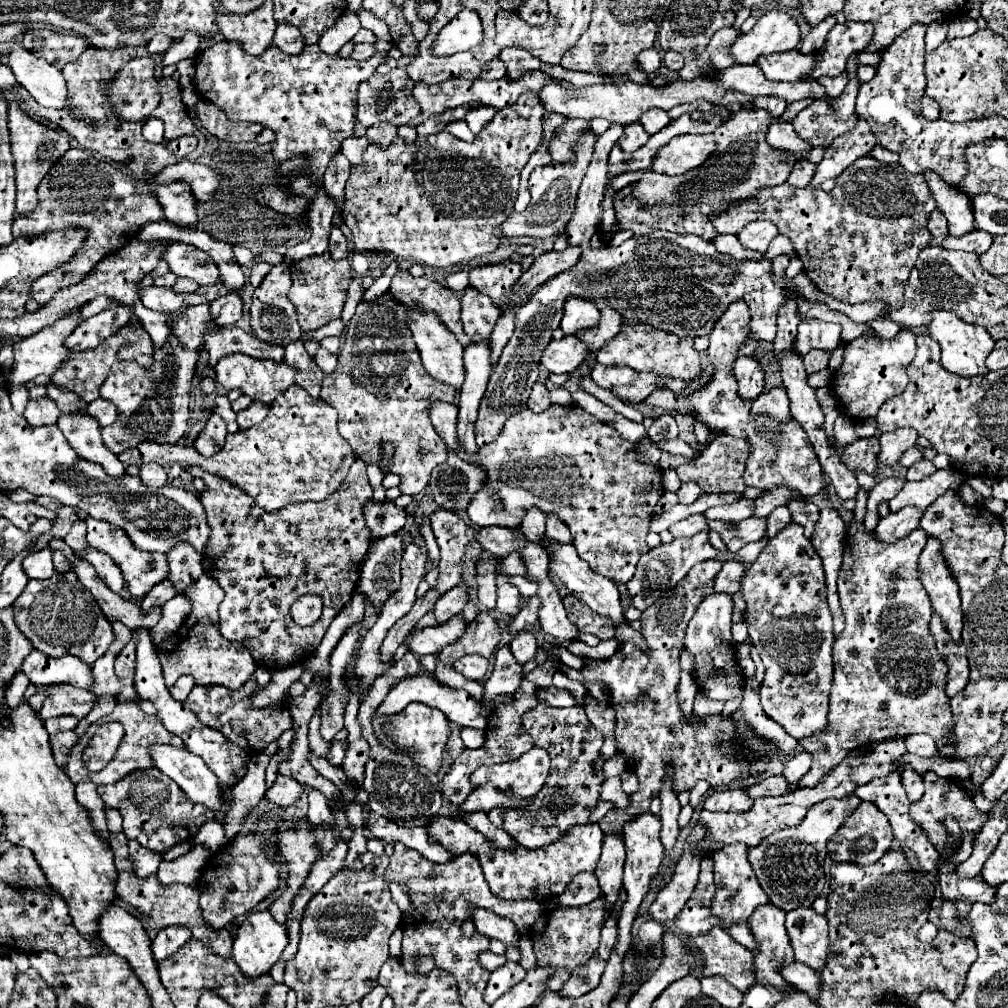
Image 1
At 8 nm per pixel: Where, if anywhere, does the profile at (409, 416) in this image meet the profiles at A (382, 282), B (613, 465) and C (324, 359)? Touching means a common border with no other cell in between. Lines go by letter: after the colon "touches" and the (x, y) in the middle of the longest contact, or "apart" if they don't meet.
A: touches (374, 299)
B: touches (432, 422)
C: touches (337, 362)

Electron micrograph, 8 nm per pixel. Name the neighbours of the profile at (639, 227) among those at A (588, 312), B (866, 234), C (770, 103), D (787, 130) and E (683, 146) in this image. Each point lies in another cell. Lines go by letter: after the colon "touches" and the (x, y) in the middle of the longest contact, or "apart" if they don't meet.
A: apart
B: touches (738, 200)
C: touches (765, 111)
D: touches (775, 147)
E: touches (690, 170)

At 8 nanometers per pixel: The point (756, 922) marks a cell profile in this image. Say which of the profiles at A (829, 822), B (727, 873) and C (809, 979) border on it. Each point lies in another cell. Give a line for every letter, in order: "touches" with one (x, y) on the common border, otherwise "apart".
A: touches (777, 907)
B: touches (755, 909)
C: touches (780, 974)

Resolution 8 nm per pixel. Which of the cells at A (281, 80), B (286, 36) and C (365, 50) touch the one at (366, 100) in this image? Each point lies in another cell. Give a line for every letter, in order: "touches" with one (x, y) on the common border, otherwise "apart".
A: touches (357, 95)
B: apart
C: apart

